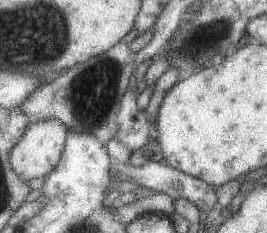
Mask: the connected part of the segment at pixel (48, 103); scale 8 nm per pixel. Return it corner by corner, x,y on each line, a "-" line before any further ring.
122,41
110,52
64,71
56,78
52,76
52,84
45,83
38,88
22,104
22,110
26,112
32,123
58,118
67,124
71,131
94,134
104,144
108,144
112,139
118,140
119,116
123,110
123,98
134,87
133,74
138,66
137,56
134,56
136,52
132,50
132,46
128,45

